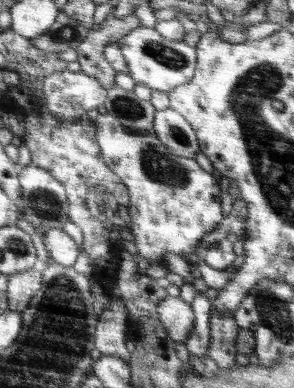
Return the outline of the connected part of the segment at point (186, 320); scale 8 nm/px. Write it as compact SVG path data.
M168 295L162 302L158 303L158 318L166 330L166 334L177 342L185 342L190 336L196 318L190 303L185 302L182 297Z

